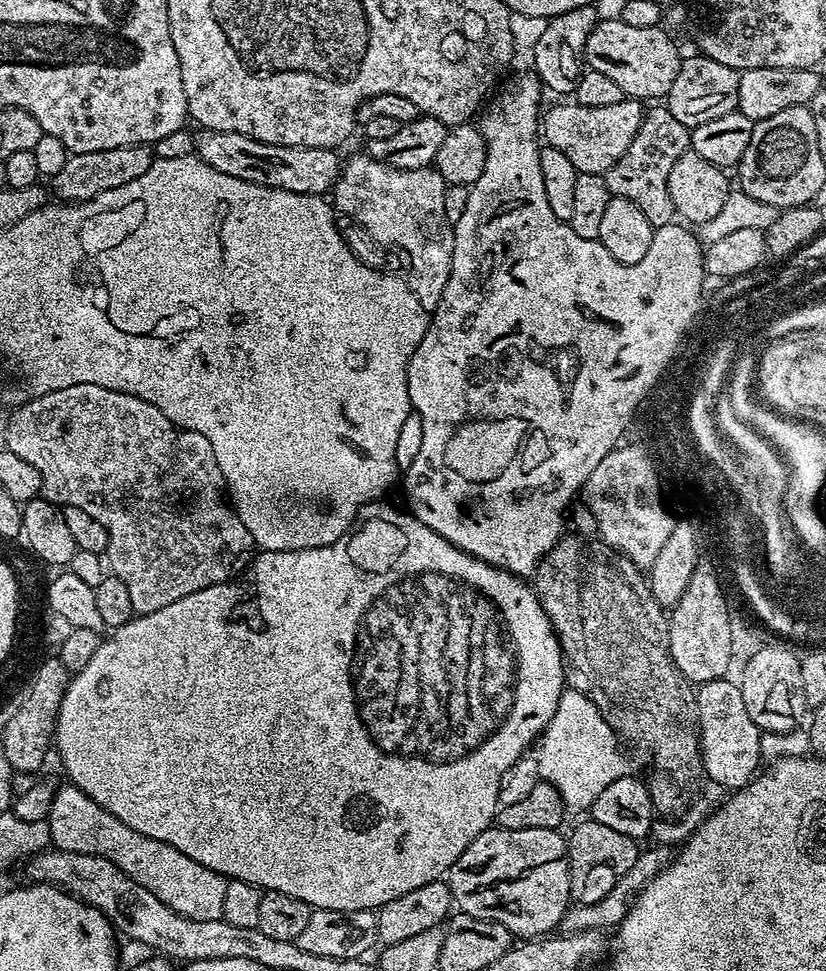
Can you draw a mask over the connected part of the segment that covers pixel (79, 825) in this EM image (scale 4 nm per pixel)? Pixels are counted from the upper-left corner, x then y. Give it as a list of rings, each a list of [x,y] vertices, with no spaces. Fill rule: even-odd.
[[[64,782],[61,788],[57,787],[52,793],[52,805],[48,811],[48,824],[50,830],[51,847],[57,852],[77,852],[78,854],[92,854],[93,856],[105,856],[110,862],[114,862],[134,882],[146,886],[150,894],[154,894],[170,910],[182,914],[186,918],[195,920],[218,920],[223,914],[225,905],[226,886],[228,880],[222,874],[202,866],[202,862],[194,862],[194,858],[186,858],[182,850],[170,846],[166,842],[158,842],[158,838],[146,838],[146,834],[138,834],[138,830],[130,830],[126,822],[114,818],[98,802],[94,802],[71,782]]]

